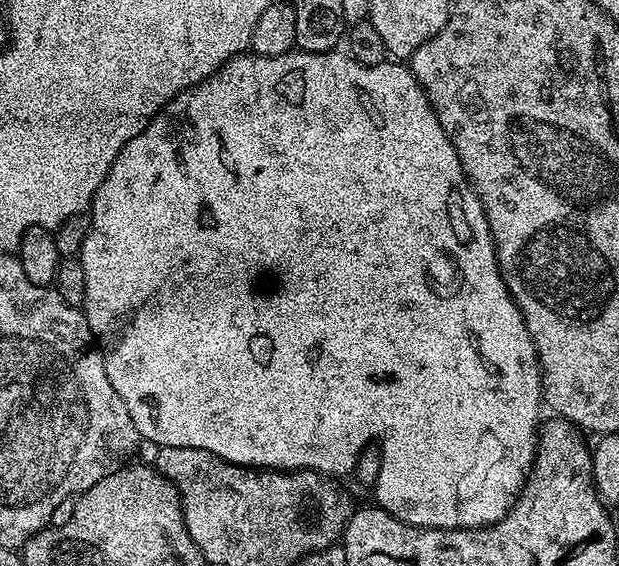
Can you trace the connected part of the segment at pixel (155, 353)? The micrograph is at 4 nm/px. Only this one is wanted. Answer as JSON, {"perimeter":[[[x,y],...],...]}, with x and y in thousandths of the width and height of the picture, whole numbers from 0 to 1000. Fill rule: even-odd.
{"perimeter":[[[481,85],[454,99],[422,99],[410,92],[380,97],[344,134],[292,161],[286,171],[275,173],[263,193],[239,216],[237,224],[221,240],[215,240],[215,247],[208,247],[202,261],[195,261],[163,332],[157,332],[150,346],[144,366],[141,415],[124,454],[137,473],[137,530],[131,546],[141,558],[147,588],[166,610],[163,624],[176,678],[183,678],[183,686],[189,686],[189,700],[202,707],[202,721],[208,721],[208,735],[226,776],[250,781],[257,790],[291,788],[339,795],[352,809],[380,823],[402,823],[420,830],[506,830],[522,841],[536,837],[548,845],[578,820],[580,800],[591,792],[593,781],[607,774],[619,793],[619,818],[606,837],[604,885],[612,899],[628,905],[641,919],[662,929],[685,929],[701,936],[769,936],[774,929],[795,929],[826,903],[826,894],[837,880],[845,853],[858,834],[858,823],[864,818],[868,769],[874,758],[871,717],[879,716],[877,652],[871,648],[871,631],[855,594],[855,580],[819,514],[819,504],[806,479],[806,454],[800,449],[800,426],[793,415],[790,389],[784,382],[784,367],[761,334],[745,297],[745,283],[725,240],[719,240],[719,226],[712,226],[693,184],[690,164],[680,157],[667,127],[656,115],[627,106],[607,117],[586,117],[559,92],[501,95],[499,90]]]}

